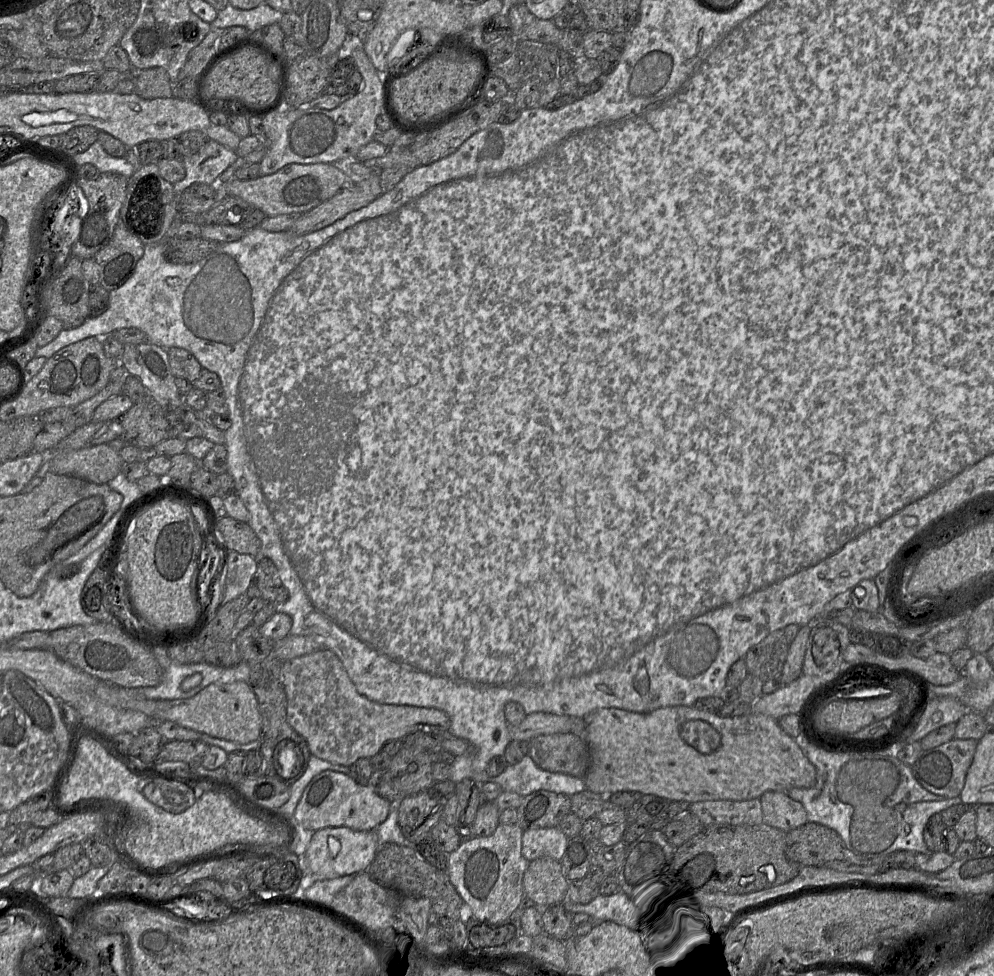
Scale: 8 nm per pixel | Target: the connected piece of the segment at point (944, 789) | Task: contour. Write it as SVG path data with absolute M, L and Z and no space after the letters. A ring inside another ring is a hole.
M955 739L933 749L923 751L912 765L913 775L918 783L931 793L943 798L958 797L964 787L968 769L973 761L978 740Z

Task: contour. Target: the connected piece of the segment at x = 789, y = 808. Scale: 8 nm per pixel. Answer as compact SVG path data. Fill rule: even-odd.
M768 791L759 799L765 824L787 833L808 822L804 806L785 792Z

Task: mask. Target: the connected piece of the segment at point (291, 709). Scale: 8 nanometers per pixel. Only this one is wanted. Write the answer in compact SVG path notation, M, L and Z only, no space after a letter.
M321 648L282 663L282 684L287 699L287 717L292 728L307 742L311 755L350 767L360 758L370 759L392 740L403 740L418 730L449 730L448 715L435 708L378 704L362 696L350 680L342 662L331 650Z

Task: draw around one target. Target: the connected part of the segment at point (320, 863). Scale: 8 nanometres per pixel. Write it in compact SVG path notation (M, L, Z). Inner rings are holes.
M325 827L313 832L305 851L307 871L314 879L333 879L363 872L372 863L378 846L374 830L356 831L348 827Z

